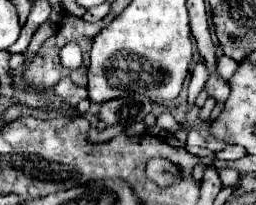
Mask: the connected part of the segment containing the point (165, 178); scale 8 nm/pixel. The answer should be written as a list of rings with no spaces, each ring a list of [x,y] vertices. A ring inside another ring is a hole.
[[[154,157],[154,159],[150,159],[148,161],[148,165],[146,165],[146,177],[150,179],[150,181],[154,181],[158,187],[170,187],[174,181],[176,181],[176,177],[180,175],[180,171],[178,171],[178,167],[172,163],[172,161],[168,161],[168,159],[164,159],[164,157]]]

